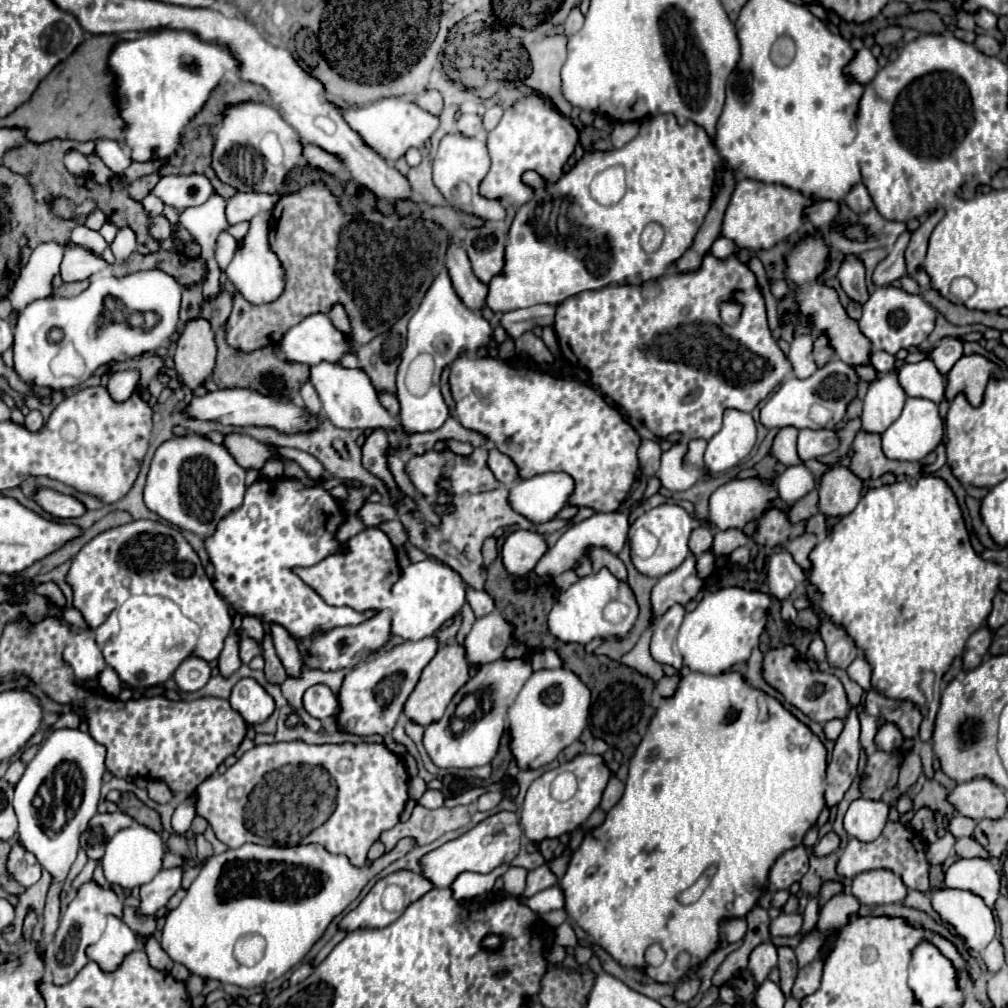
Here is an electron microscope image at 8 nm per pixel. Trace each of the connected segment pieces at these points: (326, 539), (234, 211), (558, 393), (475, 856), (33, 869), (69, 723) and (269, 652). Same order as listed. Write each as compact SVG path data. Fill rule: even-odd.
M260 476L246 488L242 506L224 516L216 532L204 538L204 548L214 566L214 590L240 616L256 616L266 624L280 624L296 642L308 642L314 634L328 634L332 628L362 624L376 612L328 606L294 574L296 566L312 566L344 550L336 538L344 522L342 504L322 484L306 486L298 478L268 480ZM250 504L260 508L258 524L252 524L246 516Z
M236 192L228 200L226 218L230 224L238 222L250 222L256 214L268 212L276 202L280 194L264 194L264 192Z
M460 356L450 366L450 386L456 402L458 422L464 428L476 430L492 440L500 452L516 462L522 478L544 472L570 474L576 482L576 490L570 496L570 504L574 506L588 506L596 512L614 512L640 474L636 456L640 446L638 432L620 416L618 410L608 406L598 392L580 382L548 376L534 366L512 368L494 358Z
M516 812L494 814L494 816L486 818L484 822L480 822L478 826L474 826L472 830L458 836L456 840L450 840L446 844L442 844L440 848L424 854L420 858L420 874L428 882L432 882L436 888L450 886L466 870L478 872L478 874L488 874L494 868L498 868L500 864L512 862L518 856L520 840L522 840L522 828L518 822L518 814Z
M14 842L6 860L6 872L14 882L28 888L40 880L42 866L32 852L28 852L20 842Z
M68 712L68 714L62 714L52 728L78 728L80 726L80 720L82 720L80 714Z
M266 636L264 638L264 644L262 644L262 656L264 656L264 674L266 674L266 680L270 684L282 684L286 680L286 670L280 662L280 658L276 656L274 652L274 646L272 646L272 638Z

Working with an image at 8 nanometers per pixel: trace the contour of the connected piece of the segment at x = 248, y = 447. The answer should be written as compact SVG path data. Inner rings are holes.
M226 434L222 446L230 452L230 456L242 466L242 468L256 468L260 470L264 462L276 454L270 444L254 440L252 436L246 434Z

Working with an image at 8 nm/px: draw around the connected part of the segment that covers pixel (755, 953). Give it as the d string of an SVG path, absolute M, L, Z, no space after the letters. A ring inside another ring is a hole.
M764 942L760 946L756 946L750 954L750 962L748 962L748 970L752 972L756 984L762 984L768 978L768 972L778 964L778 954L776 954L776 946L772 942Z

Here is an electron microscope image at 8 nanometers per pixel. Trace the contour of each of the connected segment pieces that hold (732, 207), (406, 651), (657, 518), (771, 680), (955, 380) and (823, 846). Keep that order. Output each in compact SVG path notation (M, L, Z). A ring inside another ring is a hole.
M740 180L734 186L732 198L724 214L722 236L734 240L738 248L748 248L752 252L768 250L780 240L790 238L802 228L802 222L804 222L802 208L806 208L808 204L810 204L810 198L786 186L764 184L756 180Z
M428 636L418 642L408 640L404 644L394 646L392 650L374 654L374 658L366 660L364 664L348 672L344 678L342 690L338 694L338 702L340 702L338 724L342 726L342 730L354 732L360 736L390 734L394 724L398 722L398 716L402 714L404 702L408 700L410 692L414 690L420 678L420 672L434 658L438 648L440 648L440 642L436 636Z
M662 504L662 506L656 506L656 508L644 512L632 524L632 530L640 528L640 526L646 528L648 532L652 532L658 538L658 548L656 548L656 552L650 558L640 558L640 556L636 556L632 552L632 562L634 562L634 566L636 566L636 570L640 574L646 574L646 576L652 576L652 578L660 578L660 576L672 572L674 568L678 568L684 562L684 558L690 554L688 541L690 532L696 528L696 520L684 508L680 508L678 504Z
M794 646L776 648L764 656L764 678L770 686L774 686L778 692L782 692L784 698L792 706L800 708L808 718L812 718L820 724L834 720L834 718L846 720L848 698L846 698L846 692L842 688L842 682L832 674L812 672L806 658L800 656Z
M962 356L946 376L946 398L952 400L958 392L968 396L972 406L980 406L988 378L998 378L998 366L984 356Z
M828 832L826 836L820 838L812 848L812 853L816 856L822 857L834 850L838 850L838 836L834 832Z

